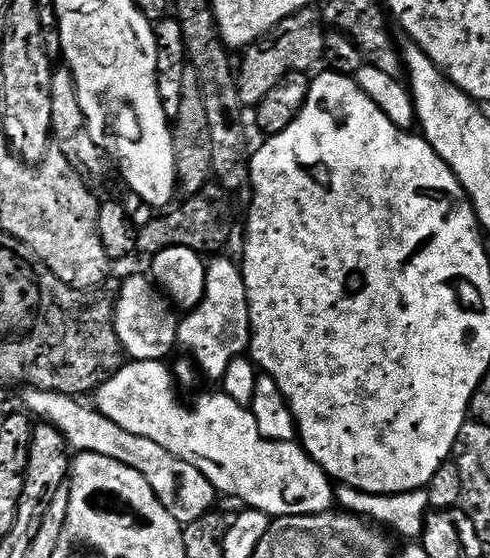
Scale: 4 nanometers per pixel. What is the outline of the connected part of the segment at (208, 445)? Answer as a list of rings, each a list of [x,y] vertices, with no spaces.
[[[128,361],[120,366],[112,378],[105,380],[105,384],[101,384],[98,390],[94,391],[94,405],[113,424],[125,428],[125,432],[133,432],[133,436],[153,440],[153,444],[161,444],[165,452],[173,452],[173,456],[193,464],[193,468],[197,468],[197,472],[201,472],[220,495],[228,494],[229,497],[243,502],[239,504],[244,507],[265,512],[273,520],[289,516],[325,514],[336,505],[336,491],[331,479],[308,456],[298,441],[278,442],[261,436],[257,420],[251,415],[250,409],[237,404],[236,400],[224,392],[203,394],[191,407],[182,406],[175,395],[176,379],[167,365],[166,361]]]

